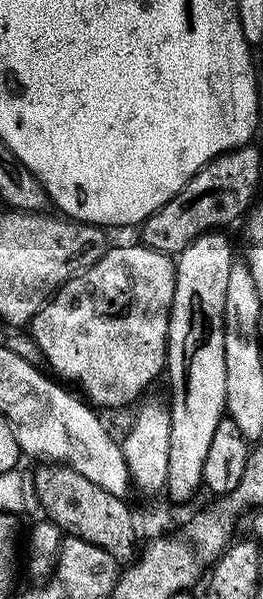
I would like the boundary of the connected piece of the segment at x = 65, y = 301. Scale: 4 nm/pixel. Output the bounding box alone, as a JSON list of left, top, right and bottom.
[29,242,175,409]

